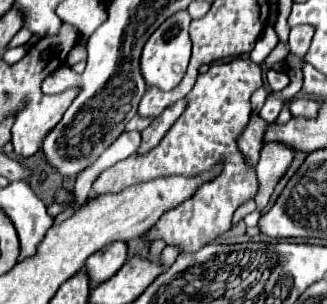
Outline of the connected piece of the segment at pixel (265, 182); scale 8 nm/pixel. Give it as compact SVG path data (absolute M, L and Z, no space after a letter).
M277 142L265 144L260 150L260 160L256 164L256 170L258 170L258 180L264 188L254 198L258 210L264 210L264 206L268 204L276 182L280 180L280 176L284 176L295 154L296 150L292 146Z

